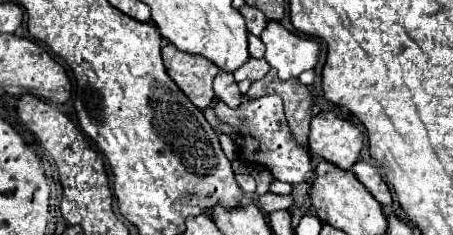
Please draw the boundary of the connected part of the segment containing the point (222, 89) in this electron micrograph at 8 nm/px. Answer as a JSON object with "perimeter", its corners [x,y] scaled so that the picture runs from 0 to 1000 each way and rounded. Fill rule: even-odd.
{"perimeter":[[[481,306],[477,340],[472,340],[472,391],[477,391],[477,417],[490,426],[508,460],[530,451],[530,434],[534,434],[534,400],[508,306]]]}

